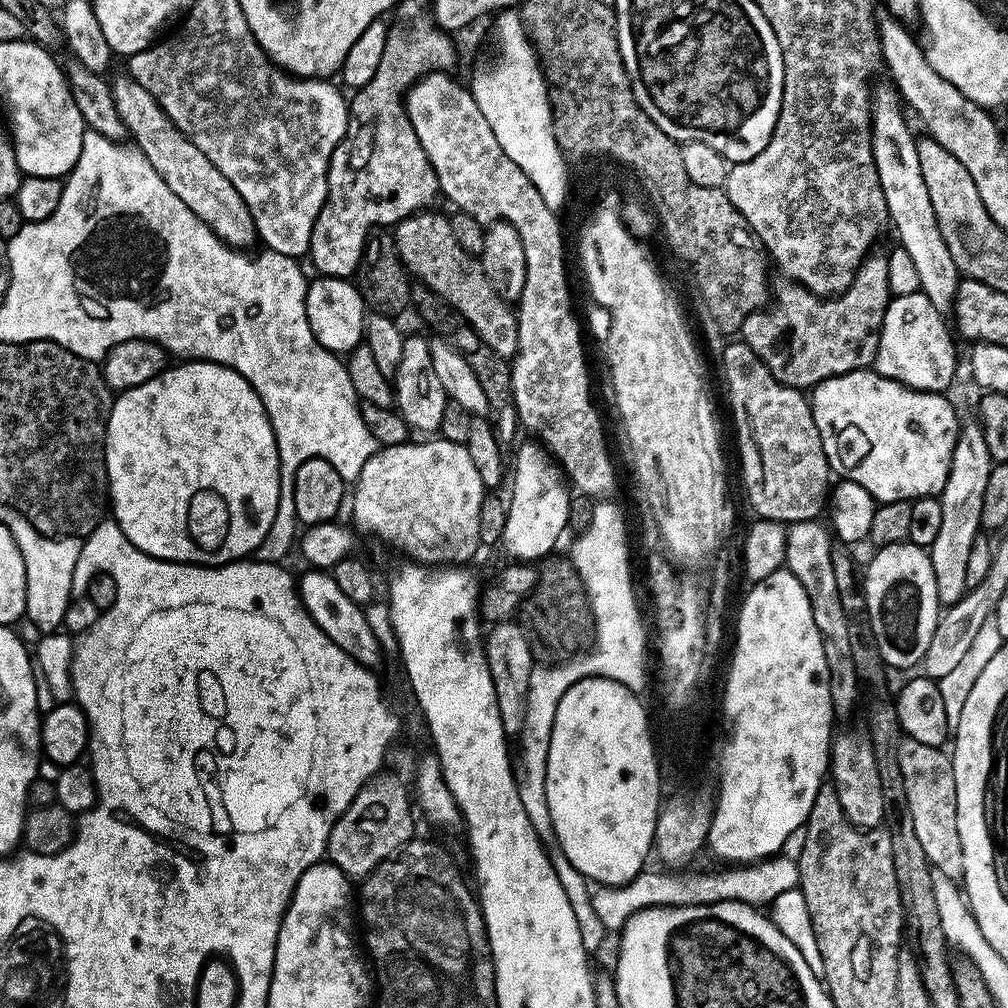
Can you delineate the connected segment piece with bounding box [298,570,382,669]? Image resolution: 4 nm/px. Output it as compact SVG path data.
M308 570L304 577L299 577L298 591L300 601L304 603L304 608L310 614L310 618L350 658L354 658L365 668L375 669L376 663L382 657L382 649L378 639L374 636L374 631L370 630L370 625L366 620L365 609L359 604L350 602L346 594L342 594L338 582L334 582L331 574L324 570Z

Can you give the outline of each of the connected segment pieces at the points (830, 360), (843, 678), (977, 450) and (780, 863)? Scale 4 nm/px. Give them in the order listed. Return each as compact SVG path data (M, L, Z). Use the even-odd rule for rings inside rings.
M869 254L856 271L854 282L840 296L816 296L794 280L780 278L770 288L770 300L760 311L742 322L738 336L762 358L770 374L791 388L811 390L831 376L846 370L844 352L832 344L832 336L852 336L852 364L856 370L876 363L876 351L888 301L892 291L888 285L888 257Z
M803 520L788 528L788 541L784 563L787 571L802 582L806 598L810 598L810 610L814 614L814 626L822 634L822 650L826 654L826 666L830 670L830 698L833 713L848 712L860 696L862 681L856 673L854 658L850 658L850 637L846 630L846 613L842 611L842 598L838 598L838 585L834 579L832 561L833 537L829 529L816 520Z
M965 423L954 446L946 486L938 497L942 506L942 522L938 526L938 538L934 538L930 549L934 566L934 586L938 586L941 605L958 603L968 591L966 565L970 562L970 550L974 550L976 537L982 532L980 526L982 502L986 498L986 478L990 478L993 463L990 450L986 450L986 442L979 423Z
M777 854L752 865L726 868L724 872L712 874L692 872L682 876L684 874L680 872L645 870L628 884L597 887L592 894L594 910L598 918L602 919L604 928L616 932L624 927L629 916L646 908L713 904L720 901L740 901L752 907L766 906L778 895L799 885L799 863L793 857L790 859L784 855Z

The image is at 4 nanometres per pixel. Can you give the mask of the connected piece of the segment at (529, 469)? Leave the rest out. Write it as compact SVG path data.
M539 442L524 444L516 452L516 473L511 473L512 500L507 501L508 517L502 548L516 562L540 562L553 551L560 535L568 528L570 488L551 452Z

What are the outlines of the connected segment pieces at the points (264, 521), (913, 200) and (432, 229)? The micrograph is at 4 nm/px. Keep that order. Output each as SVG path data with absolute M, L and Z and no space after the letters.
M210 360L180 362L177 368L169 366L162 374L150 378L150 382L142 382L142 386L134 386L119 393L112 401L104 453L108 471L111 519L116 521L122 534L126 534L126 538L130 538L134 546L138 546L138 550L159 560L173 560L179 564L219 566L251 557L259 548L262 538L266 538L266 530L270 530L274 514L278 514L280 455L272 423L266 414L262 398L258 398L249 380L241 372L235 372L225 364L213 364Z
M885 82L877 88L875 85L872 92L874 166L878 170L882 194L886 198L891 231L896 231L896 236L900 239L897 240L899 247L910 254L910 262L914 262L914 270L918 270L920 291L926 294L926 298L930 298L930 302L934 302L940 313L948 314L953 311L956 290L962 277L958 266L954 266L954 258L950 258L950 246L946 246L946 238L942 238L934 206L930 206L930 192L926 190L922 166L918 162L917 137L912 136L908 129L903 111L905 109L902 107L900 93L891 83Z
M436 211L415 212L395 225L396 249L408 269L409 277L434 290L434 294L458 310L462 319L468 321L468 325L480 335L486 346L490 346L490 350L494 350L494 354L505 358L515 356L518 350L518 322L513 305L503 300L494 286L490 286L490 278L486 278L479 259L458 246L451 219Z

